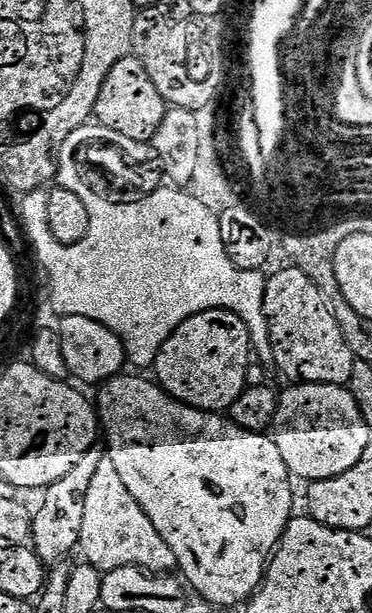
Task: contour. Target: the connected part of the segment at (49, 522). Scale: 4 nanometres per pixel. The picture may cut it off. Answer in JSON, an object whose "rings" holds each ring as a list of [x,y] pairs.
{"rings":[[[92,448],[73,468],[73,472],[65,472],[61,480],[42,491],[43,503],[33,514],[31,523],[31,542],[33,549],[44,564],[59,564],[71,549],[79,546],[81,528],[85,524],[85,498],[89,486],[93,484],[93,476],[97,473],[97,466],[101,464],[104,455],[98,449]]]}

